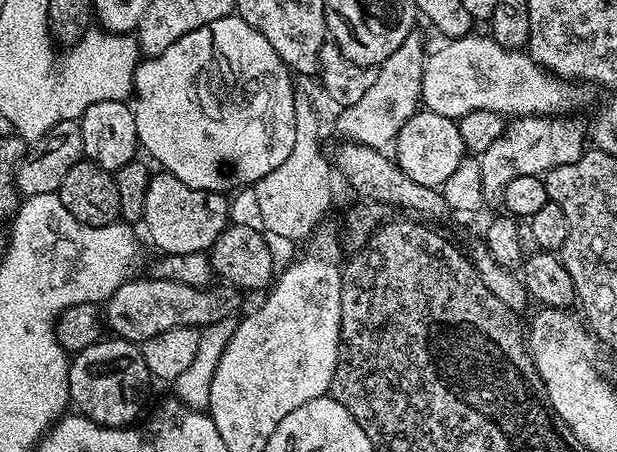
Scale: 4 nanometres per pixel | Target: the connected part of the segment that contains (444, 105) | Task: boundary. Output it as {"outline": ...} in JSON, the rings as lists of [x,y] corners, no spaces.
{"outline":[[[470,33],[460,39],[442,42],[442,47],[426,58],[421,101],[428,110],[456,120],[475,109],[491,109],[506,117],[565,117],[577,113],[573,111],[588,101],[588,86],[560,79],[538,65],[524,50],[506,51],[491,37],[477,34]]]}

